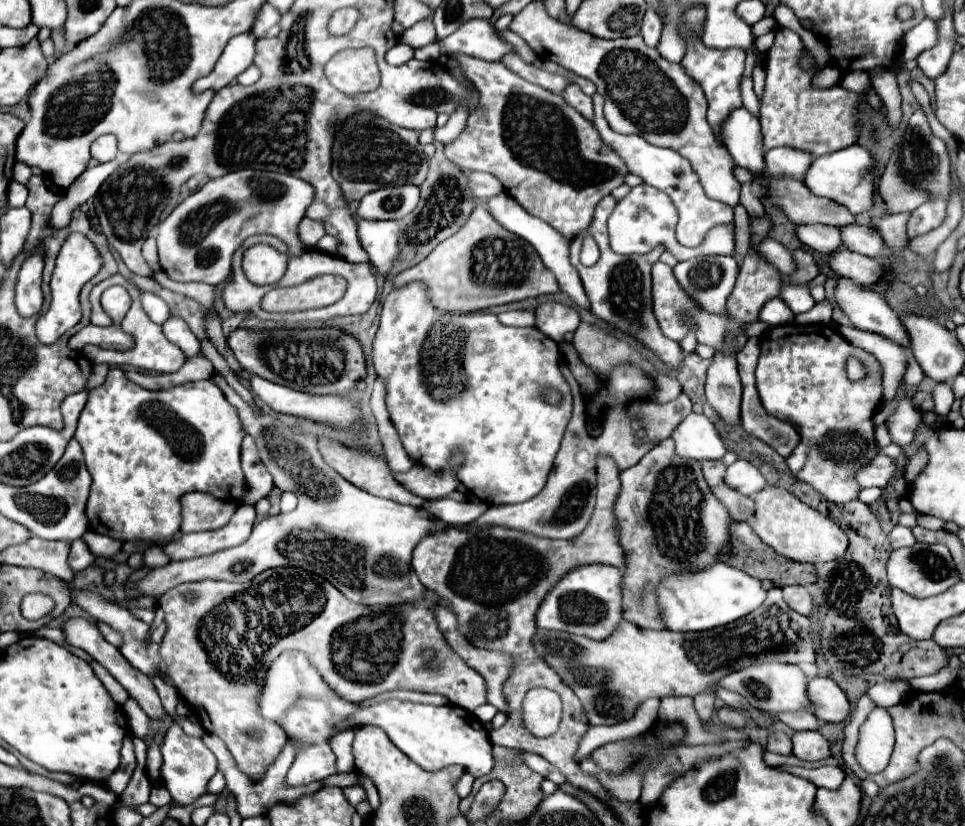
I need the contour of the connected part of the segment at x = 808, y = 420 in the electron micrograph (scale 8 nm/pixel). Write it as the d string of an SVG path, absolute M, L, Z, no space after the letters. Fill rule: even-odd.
M783 325L783 327L773 327L771 331L767 331L761 337L761 357L757 365L757 389L763 401L763 407L767 409L767 413L775 415L777 419L795 425L795 429L801 435L801 441L795 453L787 457L787 465L795 477L809 483L815 491L819 491L827 501L835 505L845 505L859 497L861 485L853 477L859 469L867 467L871 459L881 453L881 449L875 443L875 425L873 425L873 415L877 413L881 399L883 399L881 379L883 379L883 371L881 371L879 361L871 353L863 351L861 347L851 345L833 327ZM849 355L863 359L863 363L867 365L869 375L863 381L857 381L857 383L845 381L847 379L845 377L845 359Z

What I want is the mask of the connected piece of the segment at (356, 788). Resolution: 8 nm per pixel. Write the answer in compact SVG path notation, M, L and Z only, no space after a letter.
M351 785L351 787L345 787L345 789L343 789L343 793L345 793L345 797L347 797L347 801L349 801L351 805L357 805L359 801L363 801L363 799L367 797L361 785Z

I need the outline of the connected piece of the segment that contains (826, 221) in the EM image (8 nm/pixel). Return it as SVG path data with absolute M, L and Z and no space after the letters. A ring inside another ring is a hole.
M771 177L771 187L767 195L775 205L783 209L783 213L795 225L823 223L823 225L845 227L855 223L855 217L843 205L837 205L833 199L813 195L805 183L775 181Z

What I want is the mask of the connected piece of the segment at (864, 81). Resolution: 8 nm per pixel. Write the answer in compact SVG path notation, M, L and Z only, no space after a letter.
M851 71L851 73L847 73L847 75L841 79L841 85L843 85L845 89L851 89L851 91L859 93L861 99L865 101L865 91L867 91L867 87L871 85L871 81L869 81L869 75L867 75L867 73L863 73L863 71Z

